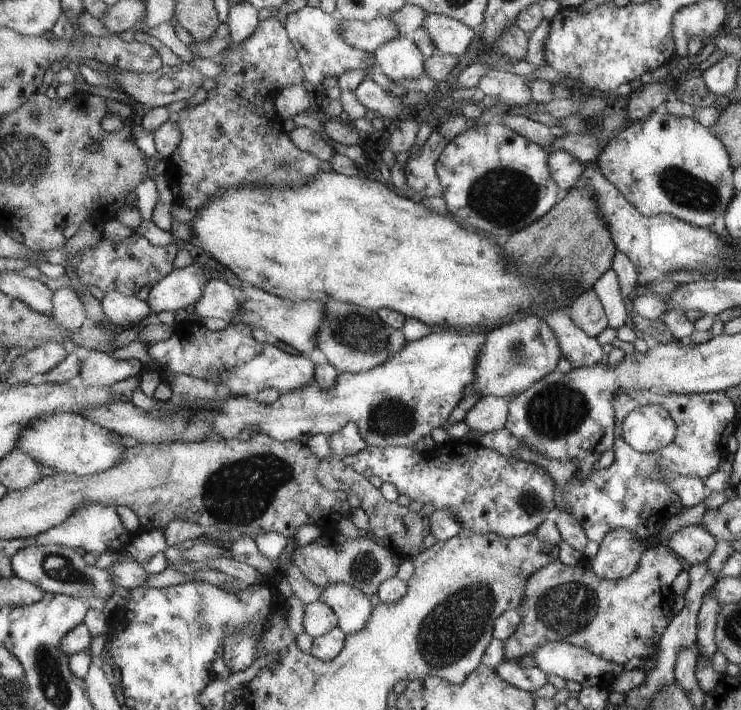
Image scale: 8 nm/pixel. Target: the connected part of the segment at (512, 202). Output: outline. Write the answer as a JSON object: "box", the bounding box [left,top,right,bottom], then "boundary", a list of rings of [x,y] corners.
{"box":[436,121,562,239],"boundary":[[[492,121],[466,129],[445,146],[436,167],[448,214],[472,224],[474,228],[480,228],[482,232],[490,232],[496,238],[507,239],[513,233],[529,227],[552,211],[562,195],[561,188],[550,176],[548,156],[548,151],[541,145],[499,122]]]}

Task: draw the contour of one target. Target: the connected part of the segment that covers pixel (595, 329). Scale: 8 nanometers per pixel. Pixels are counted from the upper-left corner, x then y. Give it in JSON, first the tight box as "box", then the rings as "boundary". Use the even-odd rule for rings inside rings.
{"box":[565,289,608,338],"boundary":[[[593,289],[579,294],[565,309],[572,322],[590,338],[596,338],[600,332],[608,329],[608,319]]]}

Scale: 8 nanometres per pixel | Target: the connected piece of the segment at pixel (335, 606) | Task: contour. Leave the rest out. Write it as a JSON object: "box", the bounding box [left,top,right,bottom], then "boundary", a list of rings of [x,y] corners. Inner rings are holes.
{"box":[320,583,371,636],"boundary":[[[340,583],[326,586],[322,588],[320,600],[336,613],[337,626],[342,628],[346,636],[360,632],[360,628],[370,620],[371,598],[356,587]]]}

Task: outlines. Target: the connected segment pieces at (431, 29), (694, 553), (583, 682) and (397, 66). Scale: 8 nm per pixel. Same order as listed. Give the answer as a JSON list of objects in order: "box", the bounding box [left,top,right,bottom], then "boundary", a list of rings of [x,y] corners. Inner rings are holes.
[{"box":[422,13,478,57],"boundary":[[[434,13],[426,16],[422,28],[426,28],[439,53],[457,57],[468,51],[470,42],[478,34],[477,30],[462,24],[462,21]]]},{"box":[670,523,718,565],"boundary":[[[695,523],[693,526],[684,526],[671,534],[670,548],[691,565],[704,564],[708,557],[716,549],[718,539],[710,532],[706,532],[702,526]]]},{"box":[532,642,625,692],"boundary":[[[545,642],[532,652],[532,656],[537,658],[535,666],[548,675],[556,674],[556,676],[560,676],[566,681],[574,680],[582,687],[598,687],[609,692],[611,692],[614,680],[625,671],[623,665],[602,659],[585,648],[567,642]]]},{"box":[372,35,427,81],"boundary":[[[407,35],[384,42],[372,54],[381,71],[392,81],[414,80],[424,75],[427,58]]]}]

